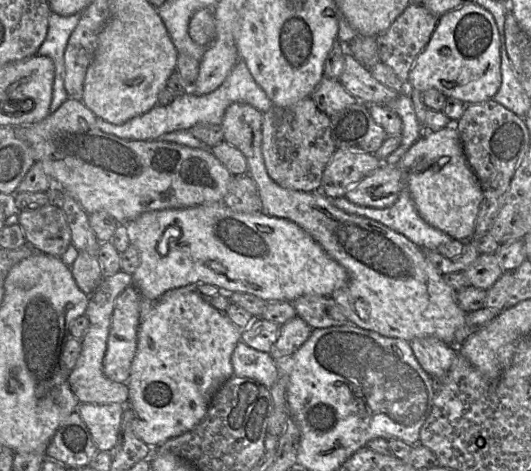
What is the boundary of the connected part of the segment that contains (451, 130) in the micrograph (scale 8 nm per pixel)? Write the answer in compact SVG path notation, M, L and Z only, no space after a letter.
M455 124L435 132L424 132L397 164L421 218L430 226L463 242L474 235L475 221L482 201L478 178L463 152Z

